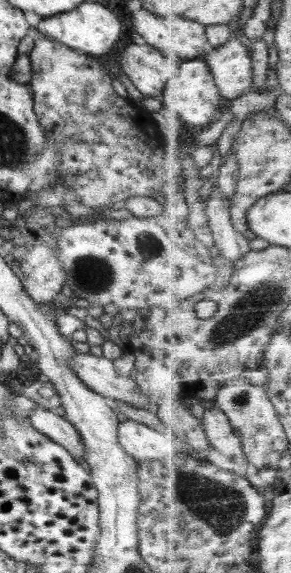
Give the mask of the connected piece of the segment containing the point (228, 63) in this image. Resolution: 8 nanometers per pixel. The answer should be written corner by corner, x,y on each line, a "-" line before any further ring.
233,38
222,46
210,48
204,60
210,64
221,95
227,101
240,98
250,86
256,86
253,53
242,40

